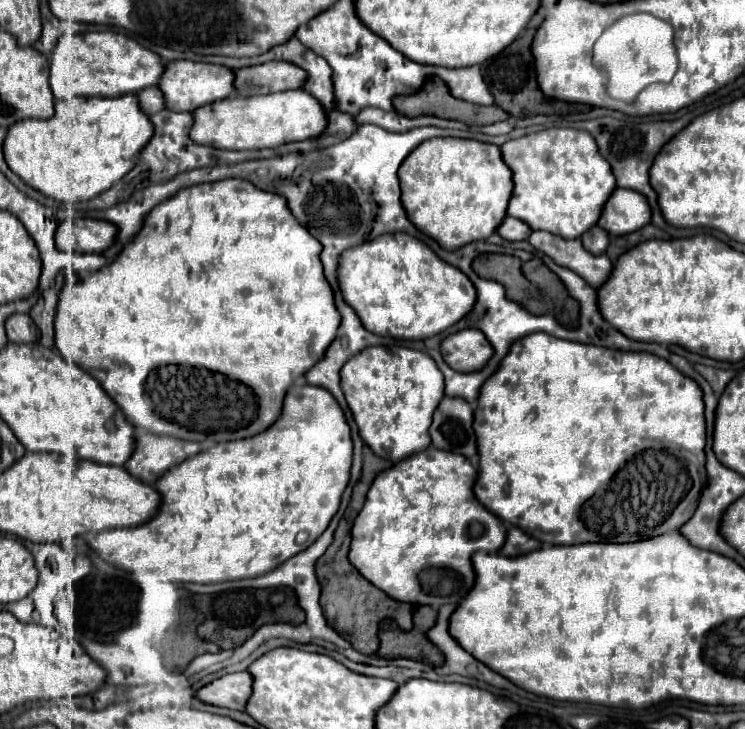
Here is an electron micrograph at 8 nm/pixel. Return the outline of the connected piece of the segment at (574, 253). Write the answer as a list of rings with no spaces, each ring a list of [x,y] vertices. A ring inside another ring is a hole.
[[[533,232],[529,236],[529,244],[547,254],[555,264],[579,272],[579,276],[585,278],[593,288],[599,288],[609,278],[613,268],[611,260],[605,254],[593,256],[591,252],[583,250],[579,238],[565,240],[549,232]]]

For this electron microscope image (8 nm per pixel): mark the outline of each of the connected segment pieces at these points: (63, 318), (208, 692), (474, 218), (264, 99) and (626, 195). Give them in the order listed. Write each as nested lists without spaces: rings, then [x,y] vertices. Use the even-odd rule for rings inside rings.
[[[229,178],[183,188],[173,198],[157,204],[145,216],[143,228],[131,238],[131,242],[113,262],[61,290],[55,314],[55,346],[69,362],[75,362],[75,366],[87,370],[87,374],[91,374],[101,384],[101,388],[113,398],[113,402],[123,410],[135,428],[143,428],[151,434],[167,434],[181,440],[201,442],[203,446],[255,436],[267,430],[275,418],[279,418],[283,394],[287,392],[289,384],[315,366],[315,362],[319,362],[323,350],[327,350],[335,338],[337,326],[341,322],[333,302],[331,286],[327,284],[321,270],[323,266],[319,262],[319,250],[319,240],[311,238],[311,234],[299,226],[287,208],[285,198],[263,192],[249,180]]]
[[[237,672],[237,674],[225,674],[207,686],[199,688],[195,692],[195,698],[203,700],[205,704],[213,704],[219,708],[231,708],[231,710],[243,710],[245,702],[251,696],[253,678],[249,672]]]
[[[431,138],[419,144],[399,166],[401,182],[401,202],[407,212],[407,218],[423,234],[439,242],[441,248],[457,250],[467,242],[487,240],[503,222],[507,212],[507,202],[511,198],[511,172],[503,158],[499,158],[499,148],[495,144],[465,140],[465,138]]]
[[[285,90],[249,98],[231,96],[199,106],[193,112],[191,140],[221,150],[261,150],[275,148],[293,140],[315,138],[325,130],[325,126],[327,118],[323,118],[323,110],[319,110],[319,102],[315,102],[311,94],[307,94],[305,90]]]
[[[617,188],[611,198],[603,204],[603,212],[597,220],[599,228],[607,230],[611,236],[625,236],[631,234],[643,226],[647,226],[651,222],[651,208],[647,206],[647,198],[643,198],[643,194],[635,192],[635,190],[627,190],[627,188]]]

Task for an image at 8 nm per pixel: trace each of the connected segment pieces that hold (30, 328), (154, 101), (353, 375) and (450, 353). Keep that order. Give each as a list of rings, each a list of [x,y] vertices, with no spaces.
[[[11,314],[5,322],[5,332],[9,342],[35,342],[39,338],[39,330],[29,318],[29,314]]]
[[[149,86],[149,88],[139,90],[137,100],[139,100],[141,110],[143,110],[147,116],[151,116],[151,114],[155,114],[155,112],[159,112],[159,110],[165,108],[163,94],[161,94],[161,90],[159,90],[157,86]]]
[[[369,346],[363,348],[361,354],[351,356],[341,368],[341,390],[355,416],[361,438],[381,458],[399,462],[403,460],[403,456],[411,456],[431,442],[427,426],[431,426],[431,414],[439,404],[439,398],[443,398],[445,394],[445,382],[437,364],[419,350],[405,346]]]
[[[467,328],[449,334],[441,342],[441,354],[445,362],[457,372],[471,372],[483,368],[493,356],[493,346],[481,330]]]

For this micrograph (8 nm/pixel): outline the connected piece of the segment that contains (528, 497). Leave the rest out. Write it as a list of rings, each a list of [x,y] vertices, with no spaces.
[[[533,332],[511,344],[507,356],[483,388],[479,390],[473,430],[477,436],[479,474],[473,486],[475,498],[497,518],[511,522],[531,538],[543,544],[585,544],[585,542],[637,542],[661,536],[667,530],[679,530],[691,518],[705,486],[705,416],[703,394],[695,380],[683,376],[667,360],[649,352],[623,352],[595,344],[559,340],[545,332]]]

